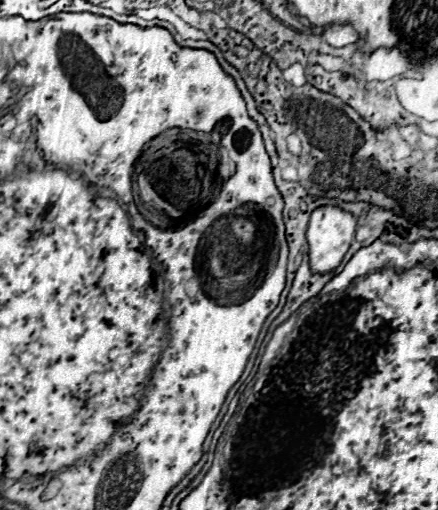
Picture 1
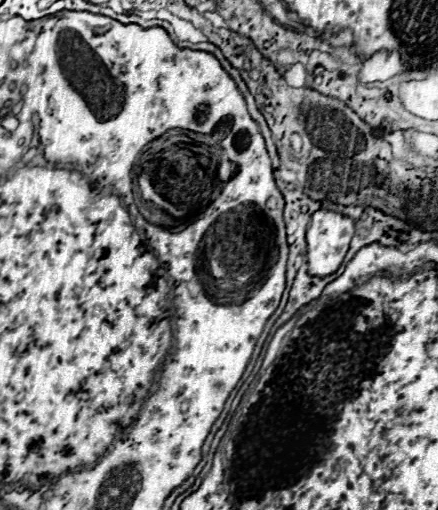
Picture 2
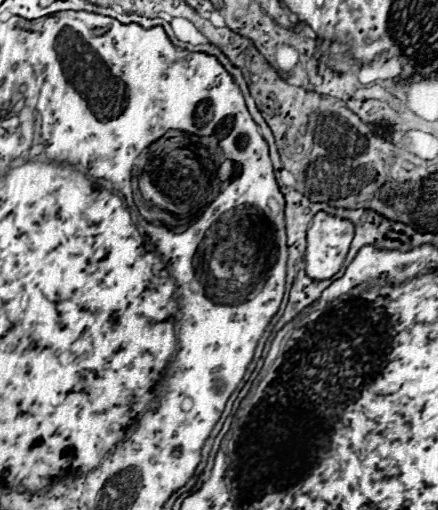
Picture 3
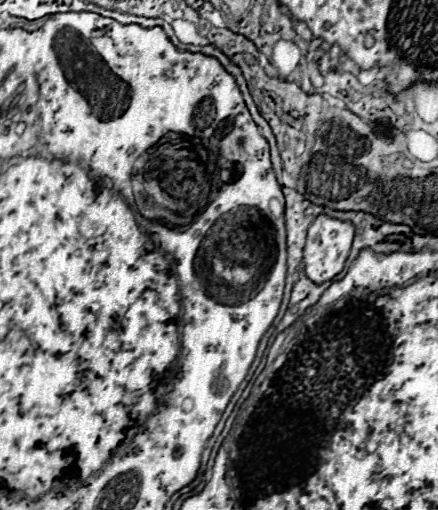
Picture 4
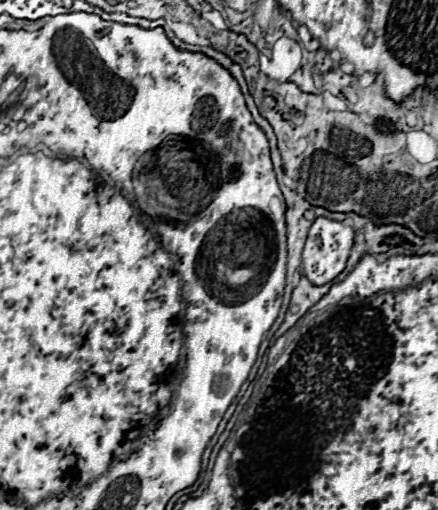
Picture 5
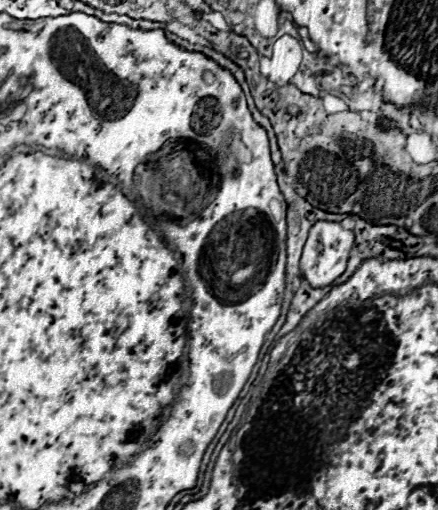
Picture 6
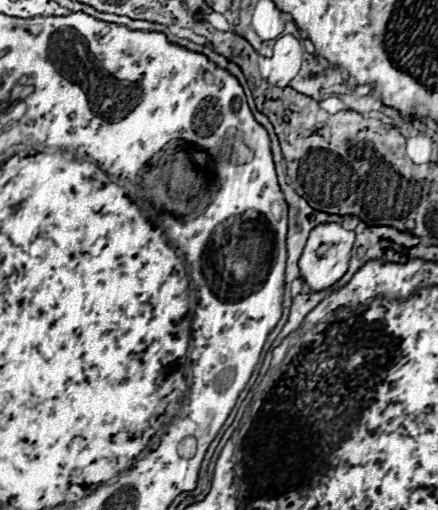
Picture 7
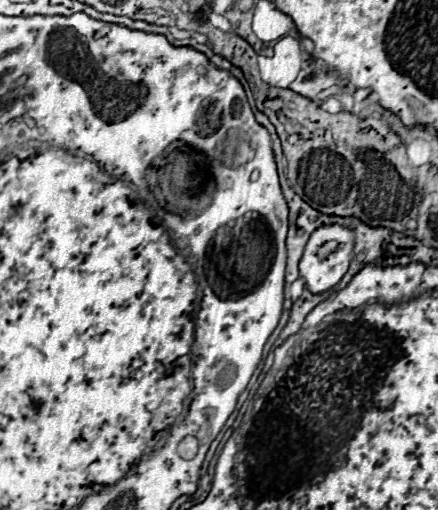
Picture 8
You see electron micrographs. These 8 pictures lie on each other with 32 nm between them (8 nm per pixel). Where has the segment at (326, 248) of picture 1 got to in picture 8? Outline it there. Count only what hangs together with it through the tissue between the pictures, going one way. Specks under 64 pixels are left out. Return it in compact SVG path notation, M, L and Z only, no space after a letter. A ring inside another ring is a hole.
M338 224L322 226L310 236L306 250L304 250L304 256L300 260L300 276L306 280L306 286L310 292L328 292L342 280L342 276L348 272L348 266L352 260L352 242L354 242L354 232L346 230ZM326 242L338 242L338 248L332 254L328 254L326 258L320 258L318 252Z

